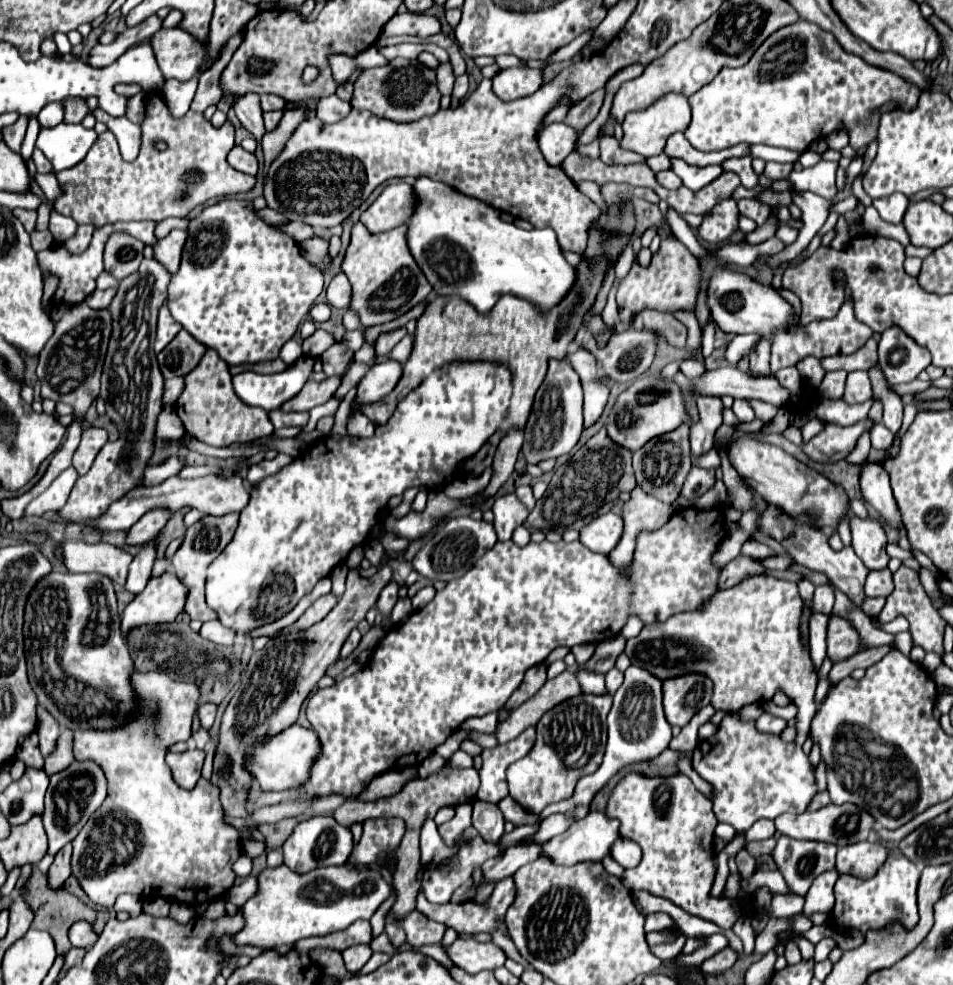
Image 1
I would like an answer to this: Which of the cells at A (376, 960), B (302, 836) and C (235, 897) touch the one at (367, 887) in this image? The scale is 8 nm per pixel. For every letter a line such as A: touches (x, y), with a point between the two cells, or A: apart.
A: apart
B: touches (311, 869)
C: touches (255, 893)

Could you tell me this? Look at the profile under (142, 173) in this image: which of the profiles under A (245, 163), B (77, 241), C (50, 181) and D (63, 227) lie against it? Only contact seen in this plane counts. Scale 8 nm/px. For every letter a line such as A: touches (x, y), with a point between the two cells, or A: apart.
A: touches (235, 167)
B: touches (87, 224)
C: touches (59, 187)
D: touches (65, 215)

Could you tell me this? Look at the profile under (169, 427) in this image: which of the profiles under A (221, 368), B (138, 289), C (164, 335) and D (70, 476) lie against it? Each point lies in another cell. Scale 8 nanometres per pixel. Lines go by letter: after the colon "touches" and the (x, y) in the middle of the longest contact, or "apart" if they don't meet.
A: touches (179, 418)
B: touches (155, 425)
C: apart
D: apart

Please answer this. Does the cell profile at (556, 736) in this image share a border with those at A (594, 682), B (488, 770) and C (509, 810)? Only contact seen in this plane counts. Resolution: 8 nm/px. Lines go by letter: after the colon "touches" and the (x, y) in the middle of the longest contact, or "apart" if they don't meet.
A: touches (594, 693)
B: touches (518, 760)
C: touches (521, 805)

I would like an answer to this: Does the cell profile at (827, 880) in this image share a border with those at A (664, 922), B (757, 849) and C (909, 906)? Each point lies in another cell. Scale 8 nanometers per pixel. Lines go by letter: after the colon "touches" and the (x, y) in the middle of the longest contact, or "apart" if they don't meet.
A: apart
B: apart
C: touches (834, 894)

